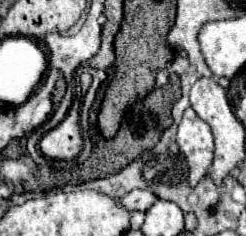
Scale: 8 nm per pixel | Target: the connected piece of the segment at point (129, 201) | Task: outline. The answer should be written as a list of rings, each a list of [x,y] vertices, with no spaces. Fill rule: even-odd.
[[[134,189],[134,191],[130,191],[130,193],[126,193],[124,197],[118,199],[120,207],[124,207],[130,213],[146,211],[146,209],[152,207],[154,201],[156,201],[156,197],[150,191],[140,191],[140,189]]]

